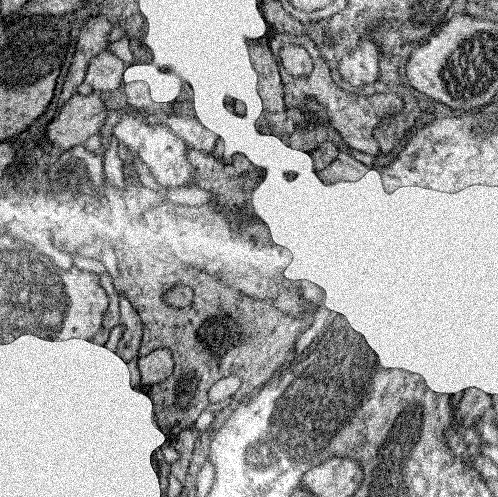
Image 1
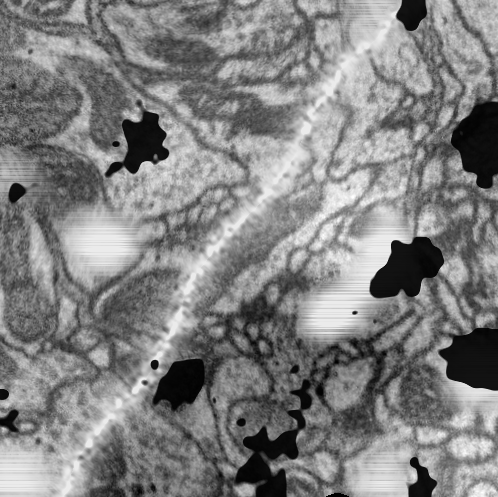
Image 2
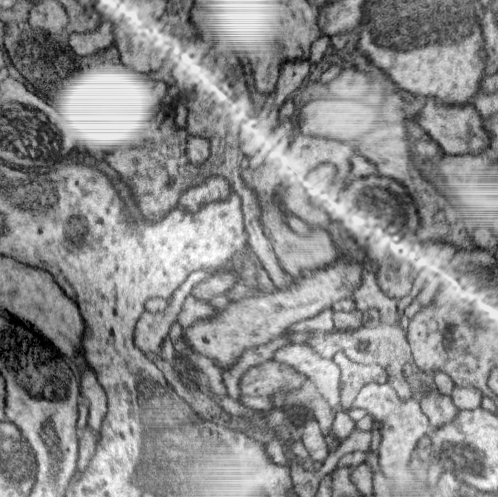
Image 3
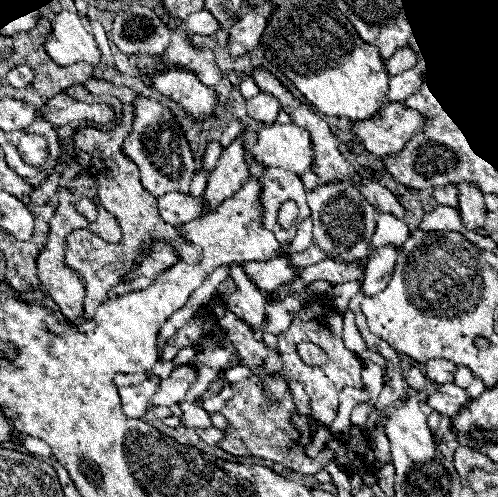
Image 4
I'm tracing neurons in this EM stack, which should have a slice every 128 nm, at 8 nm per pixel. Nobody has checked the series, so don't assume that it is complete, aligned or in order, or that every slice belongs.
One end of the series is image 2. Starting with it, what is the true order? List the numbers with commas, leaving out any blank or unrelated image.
2, 3, 4, 1

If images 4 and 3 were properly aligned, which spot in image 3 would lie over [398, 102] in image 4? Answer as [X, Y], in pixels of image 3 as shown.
[497, 111]

